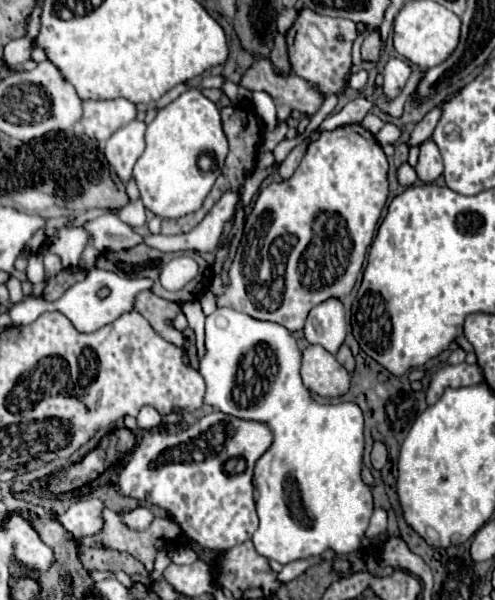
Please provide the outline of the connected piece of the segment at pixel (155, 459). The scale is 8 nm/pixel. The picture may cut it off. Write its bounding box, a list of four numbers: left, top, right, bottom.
[116,410,272,552]

